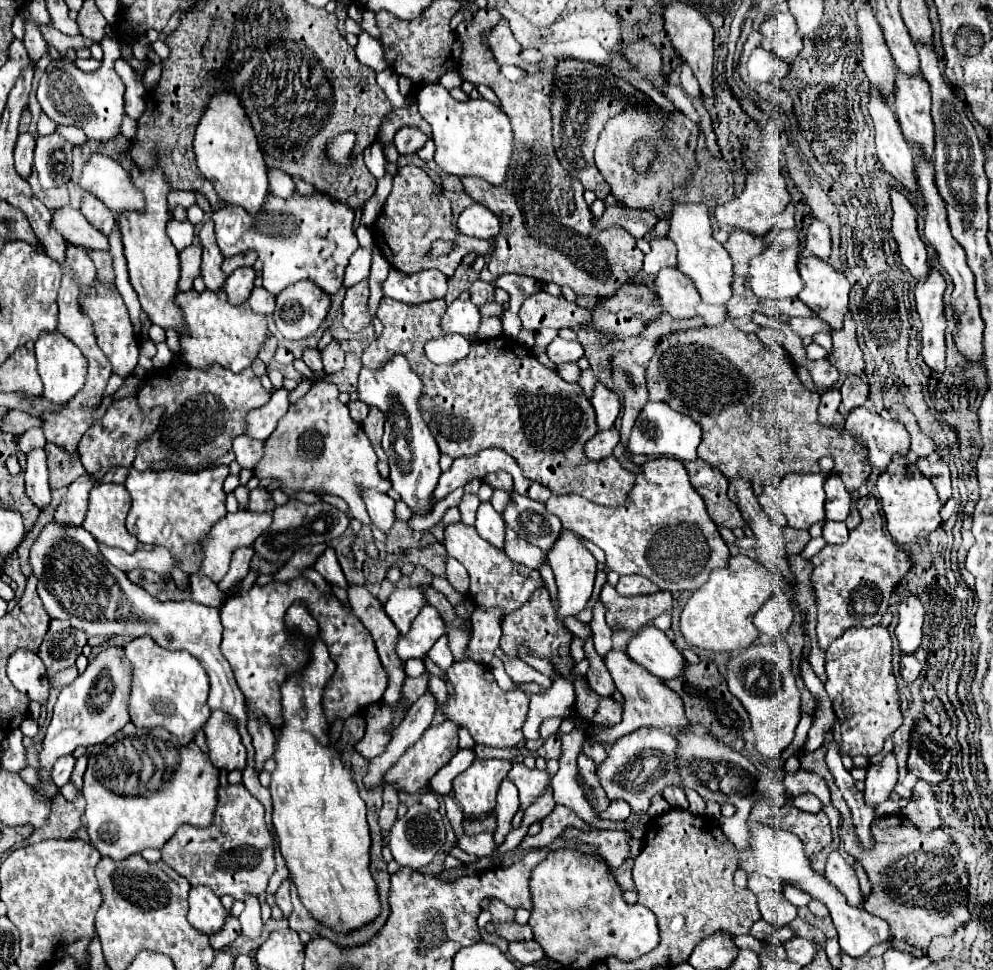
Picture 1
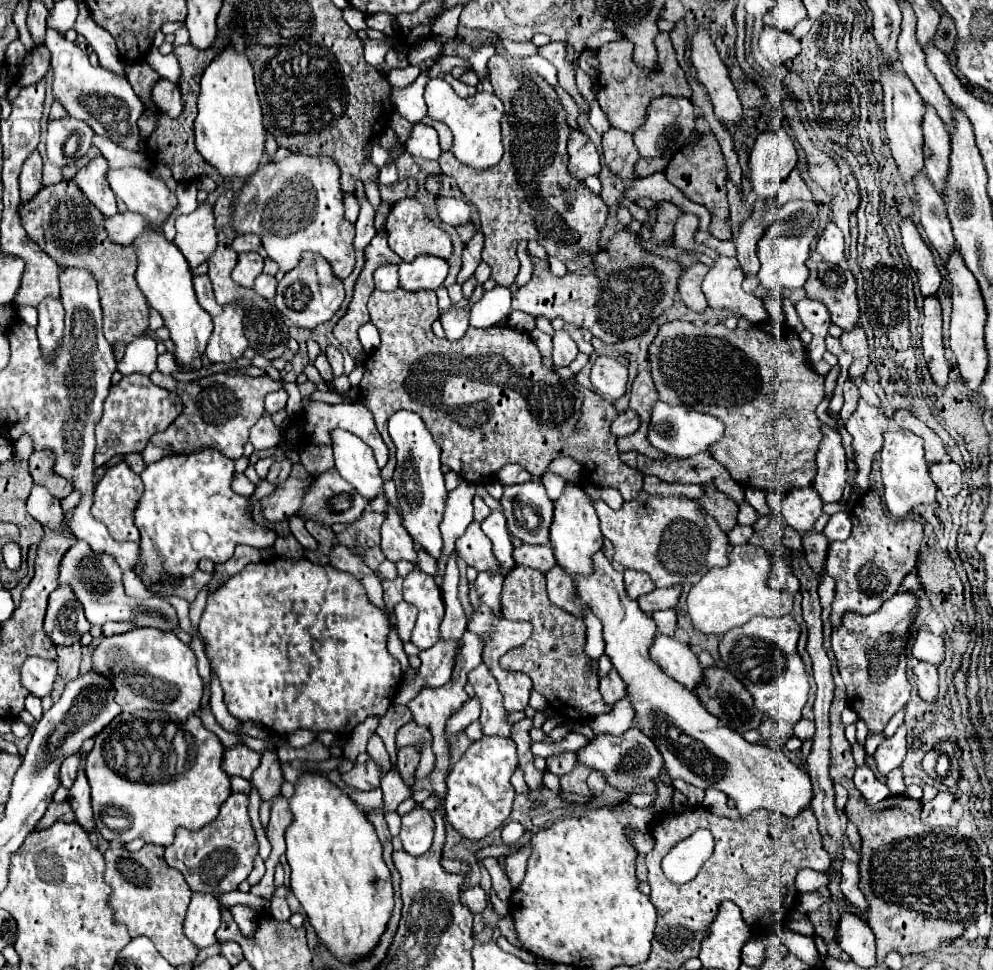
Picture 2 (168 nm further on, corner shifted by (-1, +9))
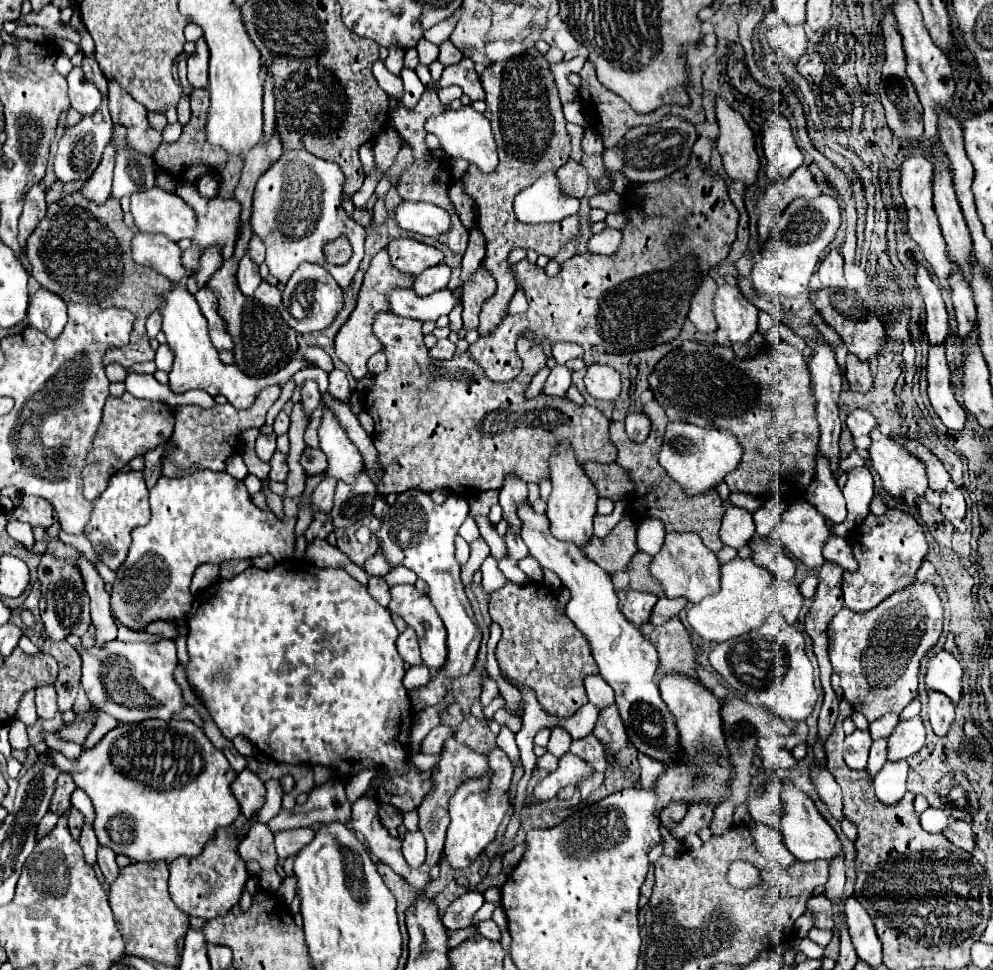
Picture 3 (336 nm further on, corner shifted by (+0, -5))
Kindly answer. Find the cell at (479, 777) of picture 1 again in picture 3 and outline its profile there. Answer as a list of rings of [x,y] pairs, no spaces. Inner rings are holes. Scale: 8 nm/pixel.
[[[493,749],[487,753],[487,775],[479,779],[465,781],[459,785],[455,795],[449,799],[449,829],[447,829],[447,839],[445,839],[445,857],[455,869],[469,867],[479,853],[495,839],[497,829],[503,821],[503,817],[509,811],[509,787],[511,787],[511,777],[513,777],[513,765],[507,757],[505,751]]]

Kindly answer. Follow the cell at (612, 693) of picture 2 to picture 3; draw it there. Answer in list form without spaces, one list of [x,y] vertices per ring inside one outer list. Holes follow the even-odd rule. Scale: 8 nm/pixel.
[[[609,705],[599,713],[599,719],[595,723],[593,735],[607,745],[613,753],[617,753],[627,743],[627,733],[621,721],[621,715],[617,711],[617,705]]]

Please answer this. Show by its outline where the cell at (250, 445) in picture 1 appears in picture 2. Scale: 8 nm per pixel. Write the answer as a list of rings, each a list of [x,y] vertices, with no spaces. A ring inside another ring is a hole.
[[[268,413],[264,417],[260,417],[260,421],[250,429],[250,441],[252,441],[254,449],[272,449],[280,443],[280,431],[272,423]]]

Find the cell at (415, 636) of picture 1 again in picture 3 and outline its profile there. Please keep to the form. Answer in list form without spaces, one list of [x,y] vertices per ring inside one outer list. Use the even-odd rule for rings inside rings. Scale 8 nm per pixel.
[[[395,585],[391,587],[391,597],[389,609],[401,615],[419,637],[423,665],[429,669],[439,669],[447,659],[447,645],[443,621],[435,615],[431,599],[419,593],[415,585]]]

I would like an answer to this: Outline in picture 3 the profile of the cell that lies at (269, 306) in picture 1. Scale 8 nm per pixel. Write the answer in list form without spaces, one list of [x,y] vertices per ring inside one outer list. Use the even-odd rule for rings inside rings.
[[[263,281],[257,291],[255,291],[255,299],[259,299],[263,305],[267,307],[279,307],[281,305],[281,293],[277,287],[269,285],[267,281]]]

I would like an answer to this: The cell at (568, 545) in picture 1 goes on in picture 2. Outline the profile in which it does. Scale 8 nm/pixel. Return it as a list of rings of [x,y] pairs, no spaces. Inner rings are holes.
[[[566,481],[564,493],[554,503],[554,519],[552,519],[552,527],[550,527],[550,543],[554,547],[556,561],[568,573],[584,575],[584,573],[592,571],[590,569],[590,557],[592,557],[592,553],[600,551],[602,533],[600,533],[600,527],[598,527],[598,515],[594,511],[592,499],[576,483]]]

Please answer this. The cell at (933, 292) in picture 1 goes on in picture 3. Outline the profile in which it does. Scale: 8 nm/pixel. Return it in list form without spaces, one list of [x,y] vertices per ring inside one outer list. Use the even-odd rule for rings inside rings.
[[[929,345],[929,359],[927,359],[927,393],[931,407],[941,417],[943,425],[949,429],[963,429],[967,413],[957,403],[953,389],[951,389],[951,371],[945,361],[945,347]]]

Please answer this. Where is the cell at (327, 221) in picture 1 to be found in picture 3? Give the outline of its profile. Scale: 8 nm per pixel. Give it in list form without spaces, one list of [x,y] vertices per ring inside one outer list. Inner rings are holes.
[[[289,151],[283,153],[281,159],[259,177],[253,209],[251,209],[251,229],[267,247],[267,267],[271,275],[287,283],[299,263],[309,261],[325,267],[341,289],[349,289],[353,277],[363,259],[363,241],[365,229],[355,223],[345,209],[341,207],[341,189],[345,177],[337,163],[319,159],[307,151]],[[339,235],[347,235],[353,247],[353,257],[345,265],[329,265],[323,255],[325,243],[337,239]]]

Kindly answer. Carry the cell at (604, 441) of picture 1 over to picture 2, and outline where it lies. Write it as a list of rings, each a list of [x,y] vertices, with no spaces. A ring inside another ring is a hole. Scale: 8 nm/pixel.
[[[626,409],[614,423],[612,423],[612,433],[616,437],[624,437],[634,433],[640,427],[640,415],[632,409]]]

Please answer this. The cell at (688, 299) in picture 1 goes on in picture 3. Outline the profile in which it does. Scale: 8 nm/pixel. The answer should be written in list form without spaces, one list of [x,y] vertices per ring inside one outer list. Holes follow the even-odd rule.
[[[707,277],[697,293],[693,295],[691,299],[691,309],[689,309],[689,321],[703,333],[711,333],[717,329],[717,321],[715,321],[715,315],[713,315],[713,295],[717,291],[717,283]]]

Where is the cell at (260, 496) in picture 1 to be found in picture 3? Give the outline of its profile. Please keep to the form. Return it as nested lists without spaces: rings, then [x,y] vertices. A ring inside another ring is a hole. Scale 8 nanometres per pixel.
[[[277,451],[269,463],[271,463],[269,479],[271,481],[285,481],[285,477],[287,477],[287,461],[285,461],[285,455]]]

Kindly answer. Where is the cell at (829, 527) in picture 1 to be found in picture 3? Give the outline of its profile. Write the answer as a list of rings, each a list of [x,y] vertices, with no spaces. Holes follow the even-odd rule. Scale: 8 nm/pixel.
[[[829,537],[829,541],[825,543],[823,547],[823,557],[827,561],[833,561],[837,563],[839,567],[847,569],[847,571],[855,571],[855,559],[853,559],[853,553],[851,553],[851,545],[847,539],[843,537]]]

